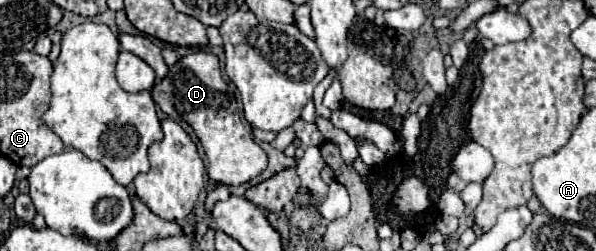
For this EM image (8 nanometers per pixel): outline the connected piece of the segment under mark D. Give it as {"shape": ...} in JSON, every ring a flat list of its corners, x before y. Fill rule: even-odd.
{"shape":[[199,51,197,55,183,57,169,69,167,79,155,83,151,95,169,119,177,117,193,127,205,149,211,181,223,185,243,185,267,169,267,155,243,127,237,115,237,101,229,85,223,81,219,59,215,55]]}

